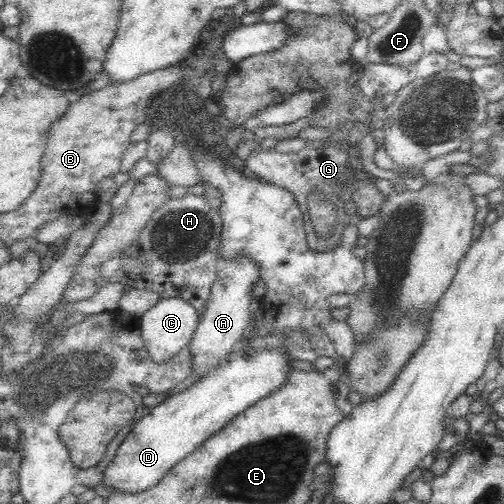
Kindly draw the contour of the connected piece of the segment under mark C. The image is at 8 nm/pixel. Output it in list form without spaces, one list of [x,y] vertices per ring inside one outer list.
[[[162,298],[141,316],[140,329],[144,349],[155,364],[168,364],[191,342],[200,314],[186,300]]]

